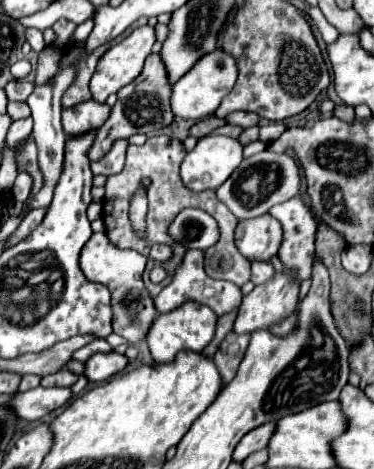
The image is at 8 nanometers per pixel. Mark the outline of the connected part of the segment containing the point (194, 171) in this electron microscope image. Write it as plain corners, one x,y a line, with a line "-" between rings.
211,134
201,138
197,146
187,152
181,164
181,178
191,190
215,190
235,172
241,160
243,146
239,140

